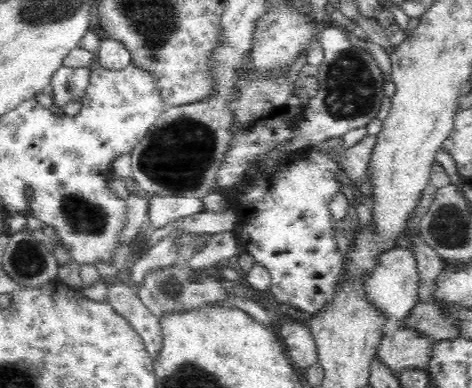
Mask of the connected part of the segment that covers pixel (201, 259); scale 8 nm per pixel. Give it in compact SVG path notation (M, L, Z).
M234 232L216 233L207 237L207 243L200 252L194 253L188 262L192 269L212 271L214 264L220 260L238 258L243 252L238 245Z

